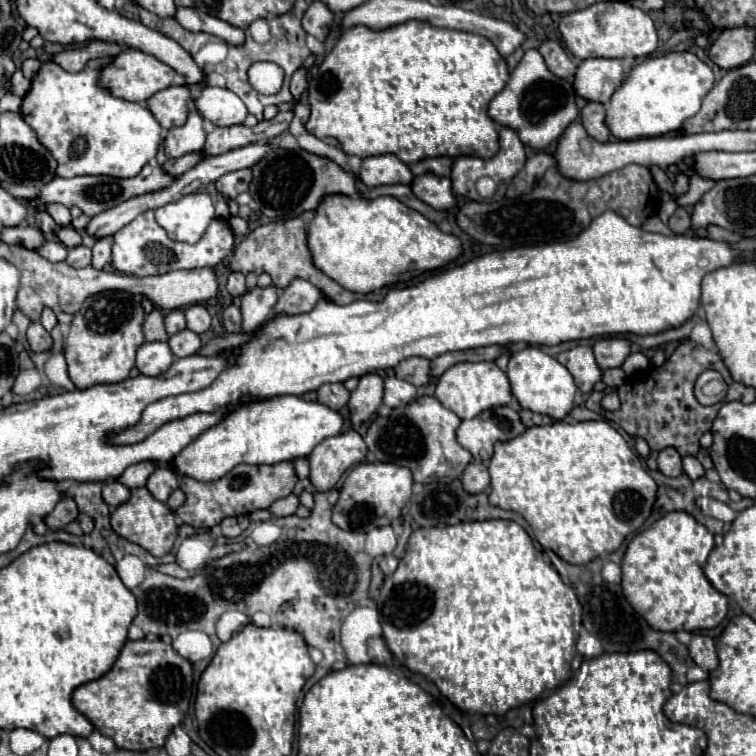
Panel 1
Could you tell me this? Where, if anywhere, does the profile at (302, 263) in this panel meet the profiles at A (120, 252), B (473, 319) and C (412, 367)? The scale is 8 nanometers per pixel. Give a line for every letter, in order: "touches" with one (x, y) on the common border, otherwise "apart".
A: touches (230, 253)
B: touches (353, 300)
C: apart

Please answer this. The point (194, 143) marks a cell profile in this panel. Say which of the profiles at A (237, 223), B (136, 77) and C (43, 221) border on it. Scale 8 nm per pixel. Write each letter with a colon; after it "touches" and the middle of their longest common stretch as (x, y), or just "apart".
A: apart
B: apart
C: apart

